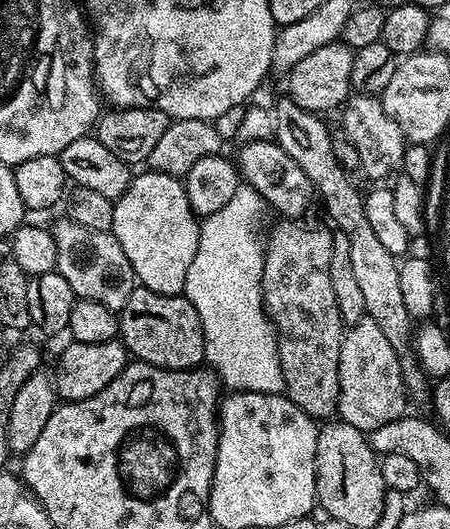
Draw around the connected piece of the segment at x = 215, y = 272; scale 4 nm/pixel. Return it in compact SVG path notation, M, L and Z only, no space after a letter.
M239 184L235 188L235 196L231 196L231 200L227 200L227 205L224 208L219 208L219 212L211 212L211 216L200 219L199 248L195 248L195 260L191 260L191 268L187 268L187 280L185 281L183 297L192 304L195 312L199 312L199 324L203 324L203 336L205 337L205 362L208 369L216 374L222 387L229 392L242 390L243 392L263 392L264 394L285 394L283 368L281 367L279 348L277 347L277 330L273 327L273 322L269 319L268 312L265 311L265 301L261 291L261 281L265 272L266 239L263 237L267 230L267 225L265 226L265 210L267 211L267 203L261 197L261 194L255 192L255 188L251 185Z

